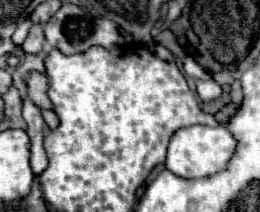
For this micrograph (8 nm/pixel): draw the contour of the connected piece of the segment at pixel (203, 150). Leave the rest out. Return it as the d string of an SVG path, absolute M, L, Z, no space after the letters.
M190 125L180 127L174 131L170 145L168 145L168 157L166 167L178 177L194 179L194 177L210 177L226 167L226 161L230 161L234 153L234 137L224 125L218 127L206 127L206 125Z

